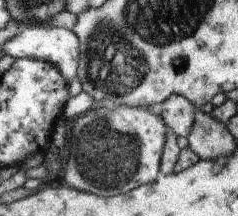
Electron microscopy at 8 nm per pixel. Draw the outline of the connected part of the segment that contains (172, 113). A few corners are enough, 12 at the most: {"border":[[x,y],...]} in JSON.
{"border":[[184,96],[162,104],[160,116],[172,132],[188,138],[198,106]]}

